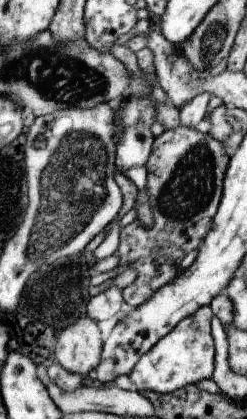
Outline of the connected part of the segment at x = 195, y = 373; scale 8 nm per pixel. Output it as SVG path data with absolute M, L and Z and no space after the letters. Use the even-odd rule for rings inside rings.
M209 306L201 307L191 316L183 318L164 337L161 337L131 369L127 375L135 391L146 390L165 394L184 386L208 379L213 372L213 339L210 335L210 320L213 313Z

